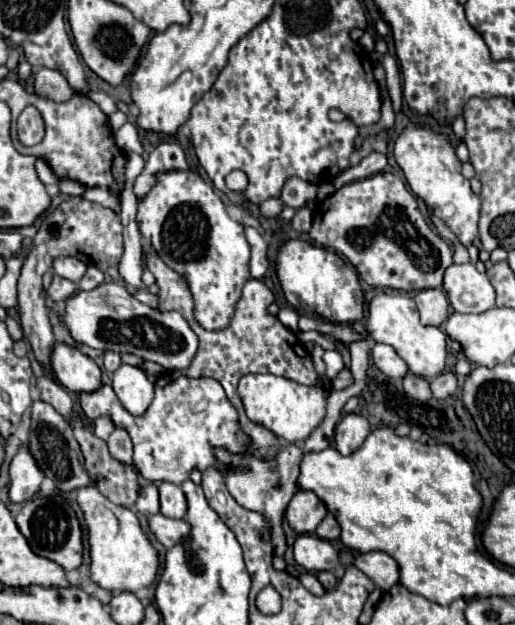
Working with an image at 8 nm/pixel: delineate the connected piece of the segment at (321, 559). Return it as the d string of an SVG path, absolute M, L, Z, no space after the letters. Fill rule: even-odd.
M300 535L294 541L294 559L306 571L332 571L338 565L334 547L316 535Z

